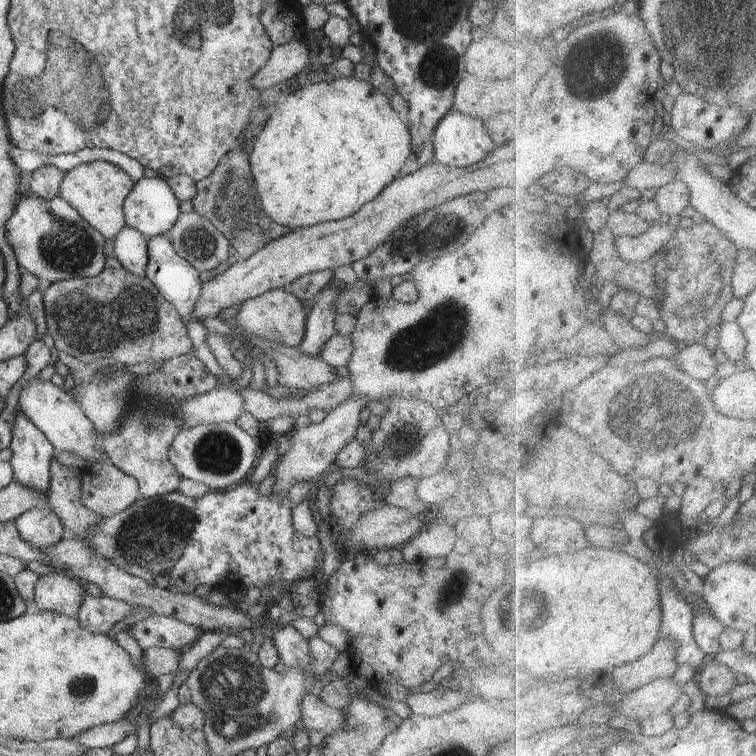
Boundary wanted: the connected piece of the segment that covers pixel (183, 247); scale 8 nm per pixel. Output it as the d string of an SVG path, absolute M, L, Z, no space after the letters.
M195 211L181 213L166 236L176 252L200 273L215 272L230 256L229 241L207 217Z

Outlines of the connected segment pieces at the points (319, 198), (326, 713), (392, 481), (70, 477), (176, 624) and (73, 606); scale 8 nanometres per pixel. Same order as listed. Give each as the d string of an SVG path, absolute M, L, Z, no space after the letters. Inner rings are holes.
M354 75L350 77L336 78L331 82L318 82L306 85L295 90L279 101L274 110L270 112L264 128L256 135L256 140L248 154L248 162L254 182L254 186L260 198L263 212L273 222L286 226L292 231L298 228L315 226L319 223L340 221L357 214L368 202L371 202L382 193L382 190L396 180L400 170L404 167L406 159L412 154L412 140L407 124L393 110L391 100L381 94L369 80L359 80Z
M311 693L304 694L300 708L302 708L302 726L308 732L311 730L322 732L323 730L325 735L332 736L348 720L344 710L330 708Z
M390 396L384 403L384 414L380 414L379 428L372 430L371 444L366 444L365 449L365 467L376 467L383 482L381 485L372 485L372 488L380 494L386 494L386 484L392 488L400 478L414 476L422 479L442 470L448 458L448 430L444 430L440 416L428 402L420 401L416 396Z
M56 454L50 458L51 486L46 506L49 510L52 510L56 516L58 516L64 530L63 538L78 539L80 536L84 536L84 534L86 534L86 530L88 530L88 528L98 526L98 524L102 522L102 516L98 516L96 512L88 510L88 508L82 504L82 500L80 500L80 494L82 494L82 482L69 471L69 467L70 466L61 464L57 459Z
M155 613L146 619L142 618L128 628L143 651L157 647L185 652L202 636L202 632L193 625Z
M50 572L39 576L33 601L40 610L77 618L84 598L86 588L80 582L62 573Z

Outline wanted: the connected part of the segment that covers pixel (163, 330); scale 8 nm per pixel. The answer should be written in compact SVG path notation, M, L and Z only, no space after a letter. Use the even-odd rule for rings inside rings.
M107 256L104 270L94 277L68 278L45 285L44 311L47 331L60 352L74 356L84 364L123 362L124 364L162 363L176 356L192 355L192 340L178 310L165 300L146 276L140 278L120 266L114 256Z

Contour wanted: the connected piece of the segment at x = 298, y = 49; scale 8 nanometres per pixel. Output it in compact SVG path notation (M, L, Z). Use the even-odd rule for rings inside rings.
M305 39L276 45L264 67L250 78L250 82L256 90L272 88L310 66L310 58L312 54Z

